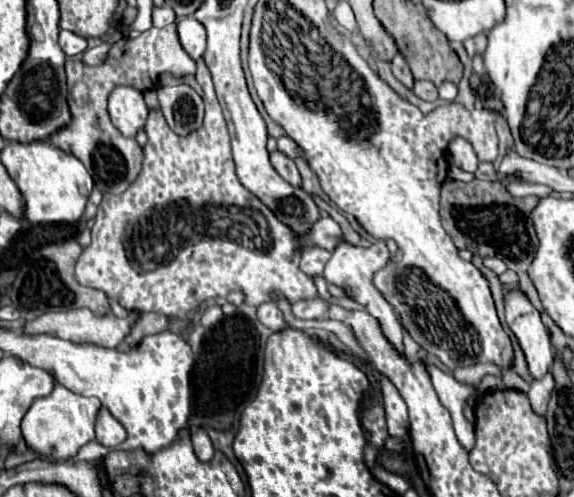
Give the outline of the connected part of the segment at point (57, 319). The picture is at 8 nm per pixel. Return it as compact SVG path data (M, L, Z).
M68 309L68 311L58 311L58 313L44 313L32 321L26 321L22 331L24 333L50 333L54 337L60 337L72 343L94 343L100 347L118 347L122 339L128 335L130 325L134 323L136 317L138 313L132 313L126 319L118 319L114 315L98 317L90 309Z

